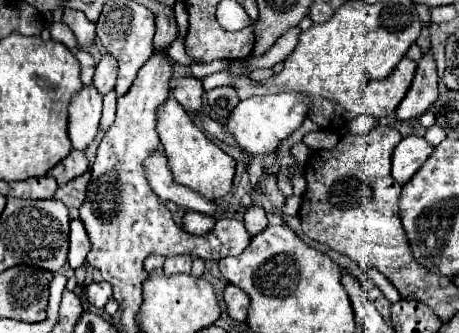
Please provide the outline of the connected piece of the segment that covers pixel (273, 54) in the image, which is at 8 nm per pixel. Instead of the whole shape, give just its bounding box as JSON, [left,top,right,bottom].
[244,28,300,70]

